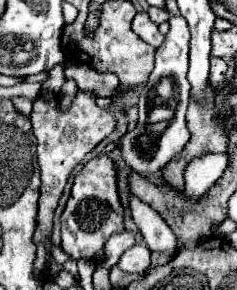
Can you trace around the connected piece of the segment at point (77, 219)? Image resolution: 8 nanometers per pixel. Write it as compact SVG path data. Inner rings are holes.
M106 155L94 157L82 167L82 171L74 179L72 193L68 197L60 223L62 223L62 249L70 253L74 261L78 259L88 259L94 263L102 261L102 243L106 243L110 235L124 231L124 207L118 195L118 167L110 157Z

